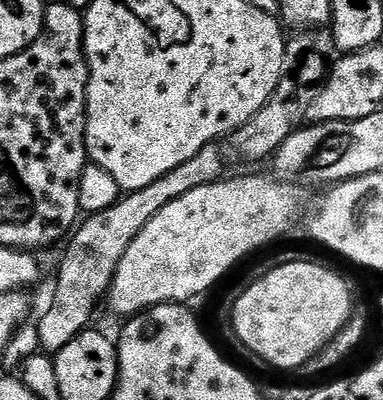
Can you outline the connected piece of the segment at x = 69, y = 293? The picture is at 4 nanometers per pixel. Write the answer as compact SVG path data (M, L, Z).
M219 143L206 145L198 155L190 158L190 162L178 166L178 170L170 170L170 174L158 178L158 182L137 192L121 195L120 201L110 206L110 210L91 213L71 233L70 239L63 245L64 261L56 276L56 293L52 296L52 305L41 314L36 324L40 347L45 353L55 354L62 350L62 346L70 346L70 342L74 342L74 338L82 335L91 325L88 323L96 307L102 304L112 287L112 279L118 270L118 262L122 262L122 254L126 254L130 242L138 238L142 226L146 226L146 222L150 222L150 218L154 218L162 206L182 198L182 194L190 194L190 190L198 190L198 186L220 181L225 175L220 147Z

